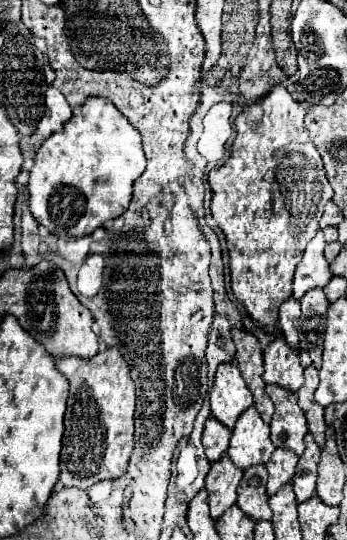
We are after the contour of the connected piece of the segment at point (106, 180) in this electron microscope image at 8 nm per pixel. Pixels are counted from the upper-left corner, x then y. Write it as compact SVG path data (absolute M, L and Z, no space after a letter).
M88 97L80 107L74 109L70 121L64 123L62 131L52 133L36 151L34 167L30 169L28 193L30 211L40 225L58 237L84 237L94 229L102 227L108 219L116 219L128 209L132 197L132 183L142 175L146 157L142 151L142 139L138 129L116 109L106 97Z

